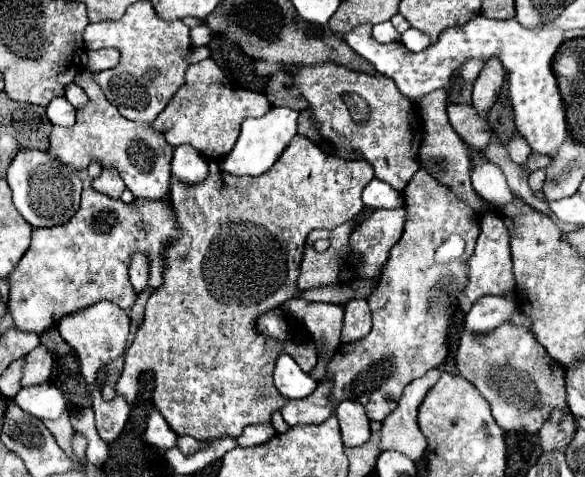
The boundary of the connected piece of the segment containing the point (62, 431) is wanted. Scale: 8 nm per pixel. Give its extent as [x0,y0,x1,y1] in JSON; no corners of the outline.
[44,415,72,457]

